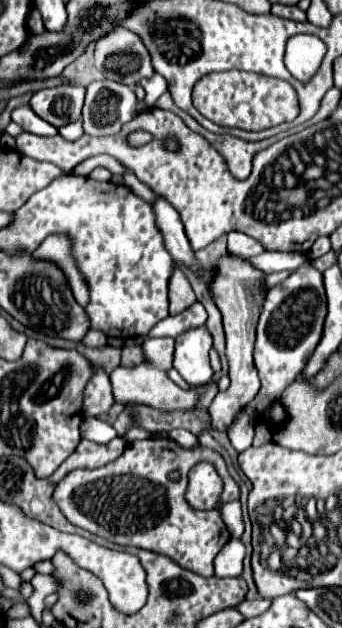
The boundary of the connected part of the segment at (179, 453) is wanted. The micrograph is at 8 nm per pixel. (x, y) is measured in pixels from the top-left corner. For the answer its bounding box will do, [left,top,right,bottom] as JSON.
[55,437,239,577]

